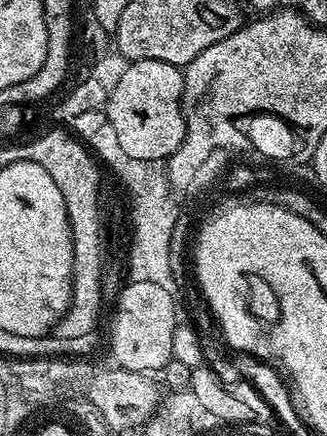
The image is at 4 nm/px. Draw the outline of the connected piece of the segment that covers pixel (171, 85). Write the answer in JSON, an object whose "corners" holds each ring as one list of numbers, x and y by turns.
{"corners":[[142,59,124,66,124,74,108,94,108,125,125,157,151,163,163,162,178,151,184,141,185,122,181,101,184,74,181,66]]}

